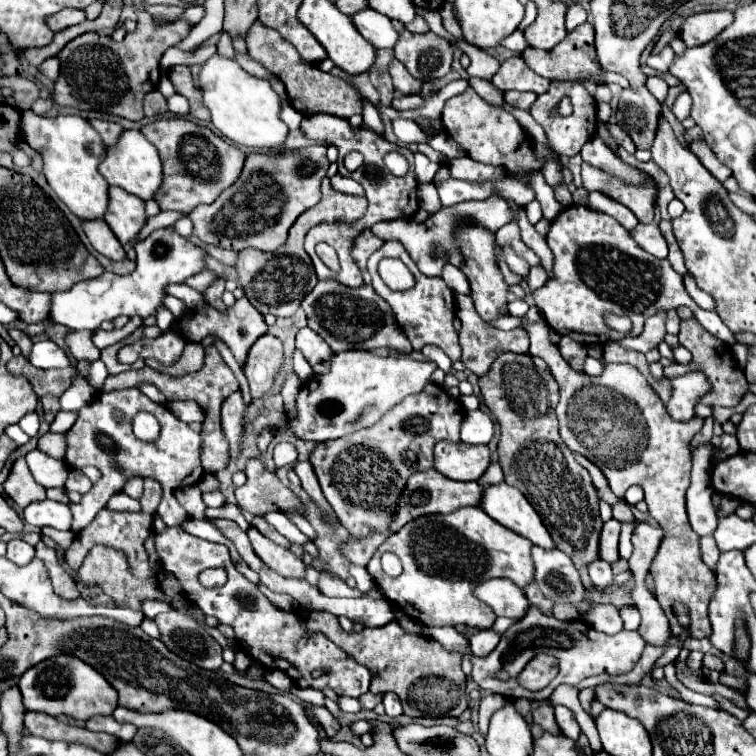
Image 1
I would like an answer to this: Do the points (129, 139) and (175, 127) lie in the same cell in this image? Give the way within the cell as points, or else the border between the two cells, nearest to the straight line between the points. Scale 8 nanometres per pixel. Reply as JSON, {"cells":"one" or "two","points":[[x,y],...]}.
{"cells":"two","points":[[140,131],[148,139],[148,142],[151,142],[157,148],[162,163],[162,184],[160,184],[160,188],[158,188],[153,198]]}

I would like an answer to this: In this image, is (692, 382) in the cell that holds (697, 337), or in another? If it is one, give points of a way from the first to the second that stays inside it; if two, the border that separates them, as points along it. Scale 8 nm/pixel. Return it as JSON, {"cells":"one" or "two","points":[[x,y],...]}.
{"cells":"two","points":[[669,379],[679,378],[693,371],[704,372],[710,381],[711,392],[701,399],[701,403]]}

